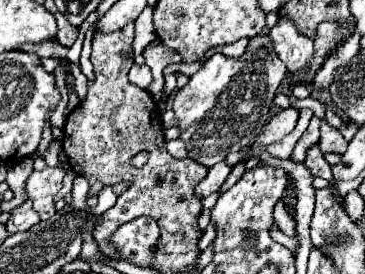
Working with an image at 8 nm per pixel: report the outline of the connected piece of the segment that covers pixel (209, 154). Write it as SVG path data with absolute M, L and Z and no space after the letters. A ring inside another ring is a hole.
M268 35L250 39L244 55L232 59L222 53L212 55L190 81L176 91L172 109L176 113L182 141L186 143L190 159L212 167L222 161L230 151L252 147L256 135L268 121L268 111L274 101L276 89L286 77L286 65L274 51Z

